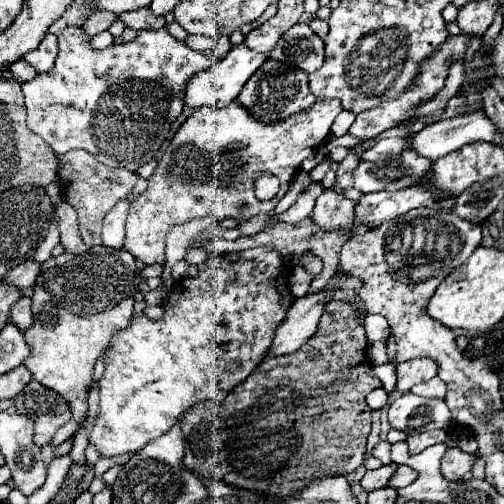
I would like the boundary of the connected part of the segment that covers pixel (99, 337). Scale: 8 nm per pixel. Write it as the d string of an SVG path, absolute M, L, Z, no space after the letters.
M102 245L92 247L90 251L86 251L86 255L72 257L64 267L46 267L38 275L36 285L34 285L34 295L32 295L34 325L24 333L26 343L30 343L30 357L24 359L24 365L30 369L34 381L62 395L70 407L72 421L68 421L54 433L51 441L54 447L62 445L64 439L74 435L80 421L86 417L88 389L92 383L94 363L102 355L102 351L108 347L112 335L130 323L130 317L134 313L134 293L138 291L138 285L142 281L144 277L140 275L136 267L134 255L130 255L126 249L116 251Z

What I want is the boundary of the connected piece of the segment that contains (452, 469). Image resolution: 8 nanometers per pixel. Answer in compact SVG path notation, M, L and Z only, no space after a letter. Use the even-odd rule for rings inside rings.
M452 447L444 453L442 457L442 475L446 479L460 479L464 473L468 473L474 465L474 455L468 455L464 451L460 451L458 447Z

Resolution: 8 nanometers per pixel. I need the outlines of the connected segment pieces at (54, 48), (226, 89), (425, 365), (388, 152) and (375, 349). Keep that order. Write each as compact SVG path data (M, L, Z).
M48 33L34 51L30 51L30 53L24 55L24 59L26 59L38 73L46 73L46 71L50 71L50 69L54 67L56 55L58 55L58 39L56 39L56 35Z
M236 45L232 47L232 51L228 53L226 59L222 59L216 67L208 69L208 71L200 71L198 75L194 75L184 91L184 103L190 109L198 109L198 107L226 107L228 103L232 103L238 93L242 91L244 83L250 79L250 75L266 61L266 55L248 49L246 45Z
M422 357L422 359L412 359L406 363L400 363L396 367L396 371L398 371L396 391L406 393L406 391L410 391L410 387L436 377L438 365L430 357Z
M394 137L394 139L380 139L374 147L370 147L368 151L364 151L362 159L364 161L378 161L378 159L386 159L386 157L394 157L404 149L404 139Z
M380 339L380 341L372 343L372 345L370 345L370 349L368 349L368 357L370 357L370 361L374 361L376 365L390 363L386 347L388 347L388 341L386 341L386 339Z

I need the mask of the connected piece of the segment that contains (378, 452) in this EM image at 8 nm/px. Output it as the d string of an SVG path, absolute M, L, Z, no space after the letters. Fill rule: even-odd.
M380 441L372 451L372 456L381 460L383 465L392 463L390 455L391 444L388 441Z

